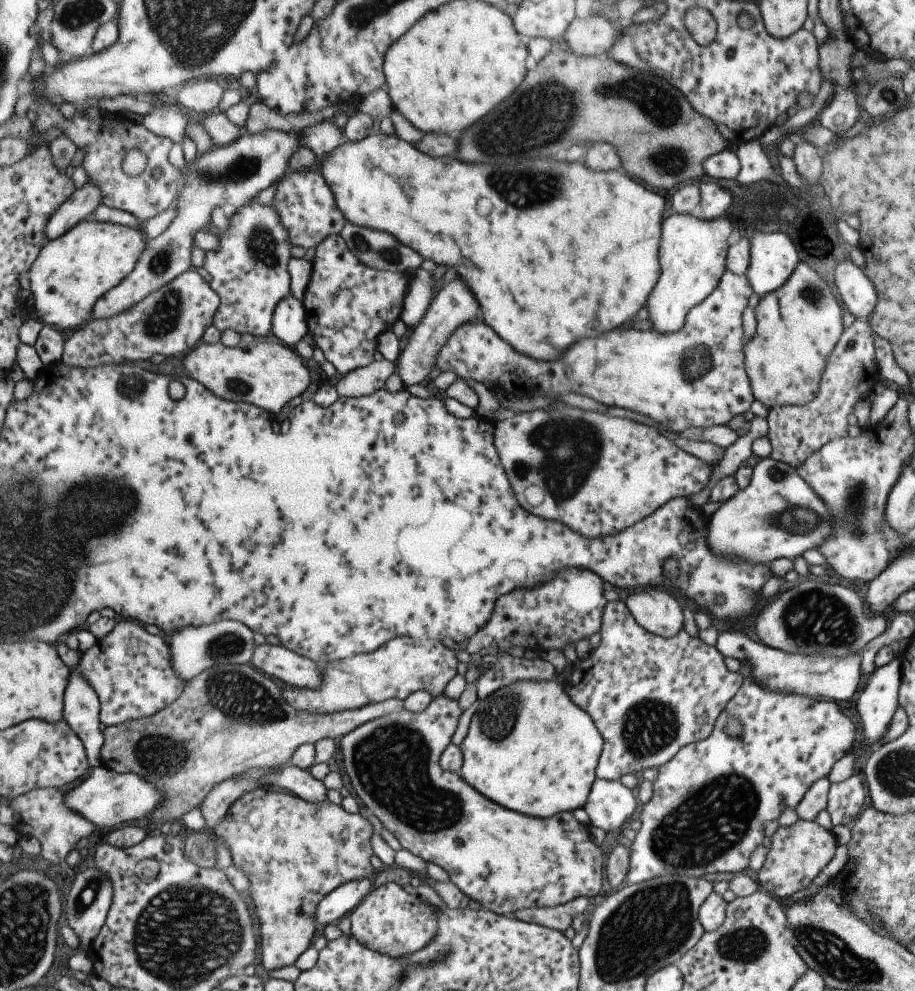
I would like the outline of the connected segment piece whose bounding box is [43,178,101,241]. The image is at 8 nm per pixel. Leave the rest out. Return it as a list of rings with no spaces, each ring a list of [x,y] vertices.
[[[87,178],[87,182],[81,184],[81,188],[74,189],[71,196],[67,197],[67,200],[55,210],[55,214],[47,220],[47,226],[43,228],[47,241],[59,238],[78,222],[91,217],[99,204],[101,204],[101,192],[91,182],[91,178]]]

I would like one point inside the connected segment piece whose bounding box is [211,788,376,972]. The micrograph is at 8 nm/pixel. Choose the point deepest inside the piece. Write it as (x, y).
(294, 852)

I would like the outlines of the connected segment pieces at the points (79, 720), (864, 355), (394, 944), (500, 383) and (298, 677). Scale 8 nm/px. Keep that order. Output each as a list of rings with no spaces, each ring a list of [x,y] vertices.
[[[75,668],[69,669],[69,678],[63,692],[62,719],[81,740],[89,768],[97,768],[103,742],[99,699]]]
[[[855,319],[852,324],[841,331],[831,356],[827,358],[819,390],[815,398],[806,405],[775,406],[768,409],[765,418],[768,431],[767,438],[771,446],[769,458],[791,468],[799,468],[805,458],[819,450],[823,444],[847,436],[847,416],[853,412],[853,406],[868,397],[879,380],[875,362],[874,334],[867,320]]]
[[[396,883],[372,887],[347,916],[350,922],[349,936],[361,946],[386,954],[389,958],[399,958],[425,948],[437,930],[437,910],[421,901],[418,895],[405,892]]]
[[[724,270],[713,292],[708,294],[699,304],[693,306],[693,308],[687,312],[681,330],[677,330],[673,332],[673,334],[661,334],[653,329],[637,330],[631,327],[629,329],[624,329],[623,332],[619,332],[620,329],[617,328],[617,330],[611,330],[611,332],[607,332],[607,334],[601,334],[599,338],[587,338],[587,340],[575,342],[575,344],[561,356],[561,360],[557,360],[557,362],[551,362],[551,360],[549,360],[547,364],[541,362],[541,360],[535,360],[535,358],[527,358],[527,356],[523,356],[523,354],[517,354],[517,352],[515,352],[507,342],[503,342],[503,338],[499,338],[499,336],[495,334],[495,331],[491,330],[487,324],[483,323],[480,319],[476,319],[475,322],[465,322],[465,324],[461,324],[459,328],[455,328],[455,330],[451,332],[451,336],[447,338],[447,342],[443,342],[439,354],[436,355],[435,364],[433,364],[433,374],[448,371],[454,372],[456,379],[464,382],[478,382],[479,384],[489,383],[490,386],[494,387],[495,391],[499,391],[505,395],[511,394],[511,396],[519,396],[519,398],[533,398],[533,396],[555,396],[555,398],[559,398],[559,394],[583,394],[583,396],[593,398],[595,402],[601,403],[604,406],[619,406],[619,408],[625,408],[625,410],[633,410],[633,412],[625,412],[625,415],[636,416],[637,418],[642,418],[652,423],[657,422],[671,432],[679,433],[691,426],[697,428],[725,426],[733,416],[743,414],[743,412],[749,410],[749,406],[751,406],[751,402],[754,400],[743,364],[744,336],[741,320],[741,315],[747,304],[747,298],[749,298],[751,294],[753,294],[752,288],[749,286],[745,275],[736,275]]]
[[[254,645],[251,664],[253,668],[293,688],[317,690],[317,686],[321,684],[318,663],[311,662],[281,645]]]

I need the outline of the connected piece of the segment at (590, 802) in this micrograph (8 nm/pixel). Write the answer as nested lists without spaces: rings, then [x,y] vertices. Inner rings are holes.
[[[595,777],[583,810],[589,825],[601,828],[604,832],[617,835],[630,821],[638,799],[619,781],[609,781]]]

